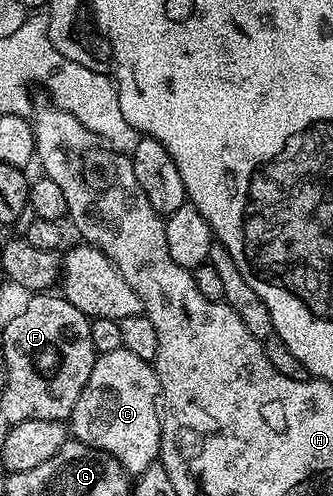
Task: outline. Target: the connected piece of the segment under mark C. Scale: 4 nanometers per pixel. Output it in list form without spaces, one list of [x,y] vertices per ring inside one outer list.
[[[125,348],[97,355],[92,376],[88,376],[88,384],[84,384],[84,392],[80,392],[80,400],[76,400],[76,408],[72,408],[70,413],[68,430],[77,441],[114,457],[125,468],[127,475],[137,476],[155,465],[162,444],[162,419],[158,373],[153,365],[140,360],[140,356]]]

